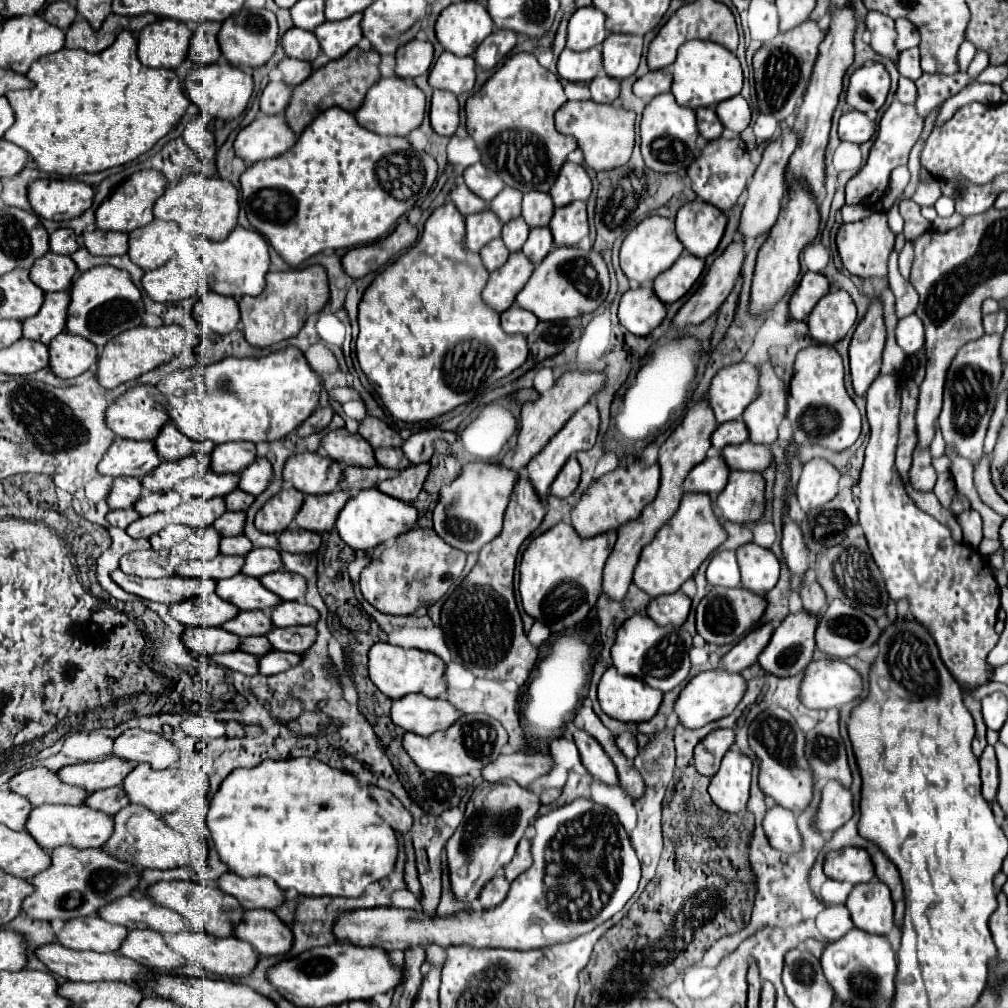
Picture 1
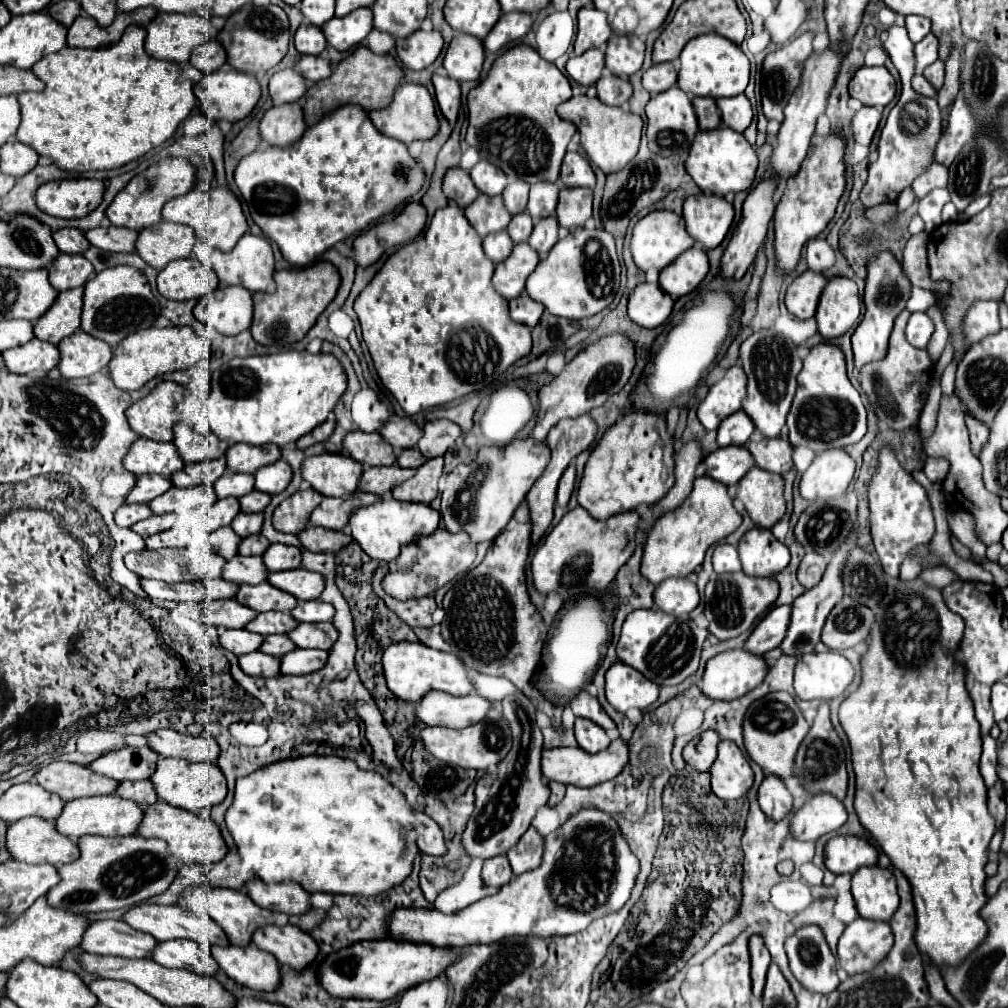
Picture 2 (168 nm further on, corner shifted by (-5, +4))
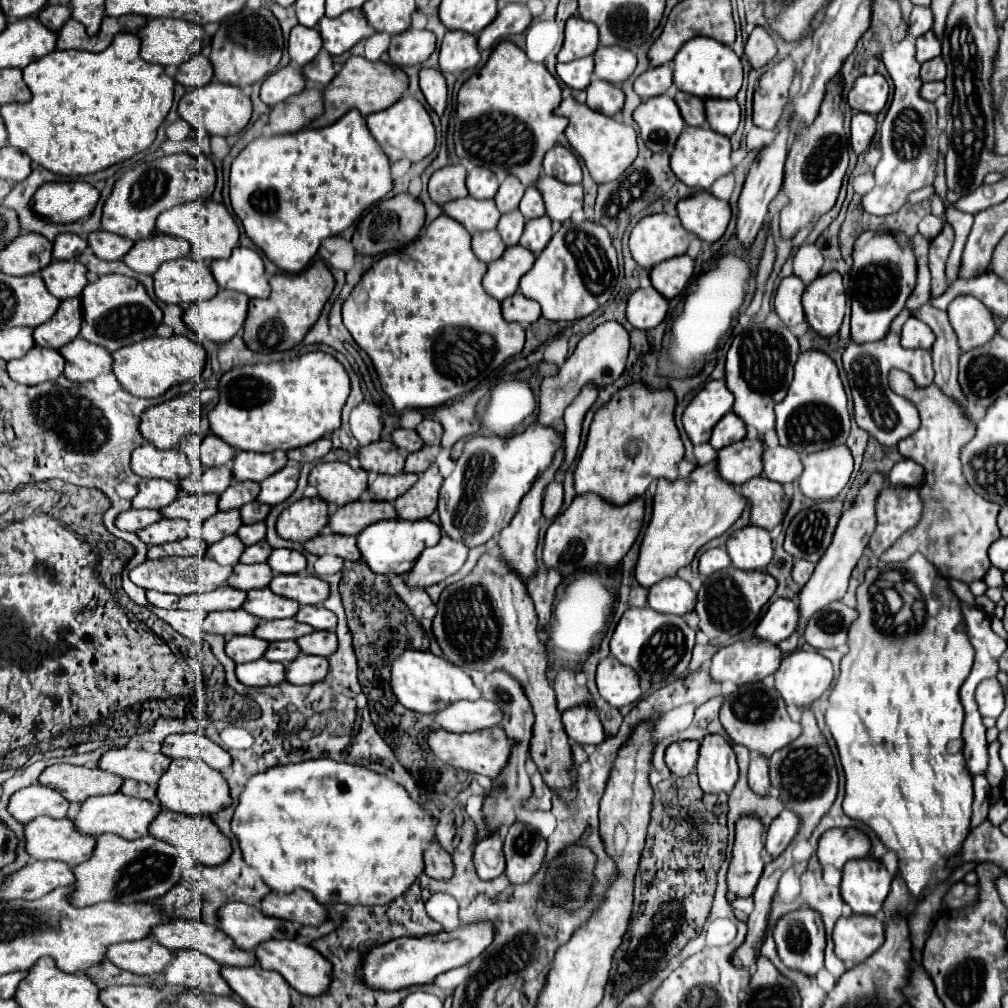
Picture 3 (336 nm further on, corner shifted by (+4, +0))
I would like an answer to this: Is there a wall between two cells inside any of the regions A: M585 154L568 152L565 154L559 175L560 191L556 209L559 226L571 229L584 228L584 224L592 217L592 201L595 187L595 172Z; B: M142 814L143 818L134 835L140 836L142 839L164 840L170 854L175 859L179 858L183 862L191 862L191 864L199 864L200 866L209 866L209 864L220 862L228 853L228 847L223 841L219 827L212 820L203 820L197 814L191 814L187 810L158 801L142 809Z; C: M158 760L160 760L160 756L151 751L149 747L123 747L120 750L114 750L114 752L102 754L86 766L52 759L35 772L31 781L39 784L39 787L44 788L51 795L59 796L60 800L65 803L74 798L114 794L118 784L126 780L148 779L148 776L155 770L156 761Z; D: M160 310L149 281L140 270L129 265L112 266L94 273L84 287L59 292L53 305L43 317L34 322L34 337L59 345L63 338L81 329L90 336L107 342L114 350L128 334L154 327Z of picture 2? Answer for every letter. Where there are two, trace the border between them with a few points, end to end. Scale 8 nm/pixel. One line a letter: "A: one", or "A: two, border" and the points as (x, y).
A: two, border (561, 186), (590, 187), (593, 189)
B: one
C: two, border (85, 766), (96, 774), (111, 777), (119, 782)
D: two, border (84, 287), (81, 298), (80, 328)

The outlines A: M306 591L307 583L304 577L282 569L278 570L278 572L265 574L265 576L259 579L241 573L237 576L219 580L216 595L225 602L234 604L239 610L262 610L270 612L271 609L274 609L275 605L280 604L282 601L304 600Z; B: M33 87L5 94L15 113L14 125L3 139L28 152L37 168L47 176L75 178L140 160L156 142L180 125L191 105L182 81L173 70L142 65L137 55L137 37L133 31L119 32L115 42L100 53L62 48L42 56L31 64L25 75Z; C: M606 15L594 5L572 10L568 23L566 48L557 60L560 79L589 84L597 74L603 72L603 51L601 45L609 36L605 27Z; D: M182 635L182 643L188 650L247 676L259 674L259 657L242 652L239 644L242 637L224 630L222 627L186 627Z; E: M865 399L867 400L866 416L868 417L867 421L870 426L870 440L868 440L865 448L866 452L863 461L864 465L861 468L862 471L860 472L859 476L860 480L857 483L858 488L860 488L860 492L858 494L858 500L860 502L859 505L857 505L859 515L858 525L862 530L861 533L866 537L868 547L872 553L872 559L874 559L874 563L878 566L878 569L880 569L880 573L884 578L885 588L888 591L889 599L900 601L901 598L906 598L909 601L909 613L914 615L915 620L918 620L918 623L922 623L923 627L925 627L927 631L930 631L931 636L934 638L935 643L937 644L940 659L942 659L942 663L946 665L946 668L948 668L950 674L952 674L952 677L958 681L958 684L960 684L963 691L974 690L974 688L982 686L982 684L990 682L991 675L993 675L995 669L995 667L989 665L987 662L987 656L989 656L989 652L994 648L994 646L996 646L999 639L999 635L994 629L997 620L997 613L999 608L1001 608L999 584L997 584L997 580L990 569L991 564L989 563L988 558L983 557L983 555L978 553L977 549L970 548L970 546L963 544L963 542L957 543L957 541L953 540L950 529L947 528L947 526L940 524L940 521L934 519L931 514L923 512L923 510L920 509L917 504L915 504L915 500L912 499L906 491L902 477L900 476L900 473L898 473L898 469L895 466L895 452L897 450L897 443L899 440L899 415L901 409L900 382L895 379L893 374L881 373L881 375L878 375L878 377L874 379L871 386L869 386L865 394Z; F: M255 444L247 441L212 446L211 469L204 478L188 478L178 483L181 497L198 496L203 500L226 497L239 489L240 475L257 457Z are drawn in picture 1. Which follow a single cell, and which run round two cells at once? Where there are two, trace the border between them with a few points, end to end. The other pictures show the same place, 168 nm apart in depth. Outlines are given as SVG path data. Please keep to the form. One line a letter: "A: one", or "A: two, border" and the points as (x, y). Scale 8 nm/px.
A: two, border (259, 578), (263, 585), (283, 600)
B: one
C: two, border (567, 47), (574, 51), (581, 51), (595, 46), (600, 47)
D: two, border (238, 649), (212, 654), (208, 658)
E: one
F: two, border (210, 470), (219, 474), (230, 472), (239, 475)

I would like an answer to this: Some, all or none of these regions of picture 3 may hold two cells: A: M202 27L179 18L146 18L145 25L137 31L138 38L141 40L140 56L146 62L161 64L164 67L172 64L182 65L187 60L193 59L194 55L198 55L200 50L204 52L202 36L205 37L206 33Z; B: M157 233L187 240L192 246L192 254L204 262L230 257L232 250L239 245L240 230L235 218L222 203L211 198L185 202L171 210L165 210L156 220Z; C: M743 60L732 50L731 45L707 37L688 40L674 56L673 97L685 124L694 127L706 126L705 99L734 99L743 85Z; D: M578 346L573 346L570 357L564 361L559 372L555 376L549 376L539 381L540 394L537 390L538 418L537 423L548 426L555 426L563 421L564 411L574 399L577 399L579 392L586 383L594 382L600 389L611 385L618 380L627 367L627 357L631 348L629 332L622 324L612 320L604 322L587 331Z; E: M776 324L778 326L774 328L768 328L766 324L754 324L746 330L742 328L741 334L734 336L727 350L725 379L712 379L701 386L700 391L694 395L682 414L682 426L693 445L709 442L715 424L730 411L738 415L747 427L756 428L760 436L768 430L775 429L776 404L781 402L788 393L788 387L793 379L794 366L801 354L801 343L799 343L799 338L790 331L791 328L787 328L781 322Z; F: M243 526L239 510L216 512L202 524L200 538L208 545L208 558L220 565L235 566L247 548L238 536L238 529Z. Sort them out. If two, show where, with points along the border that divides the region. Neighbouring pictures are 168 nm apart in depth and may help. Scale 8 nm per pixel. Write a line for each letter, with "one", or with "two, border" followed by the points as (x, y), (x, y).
A: one
B: one
C: two, border (674, 90), (685, 91), (704, 99)
D: one
E: two, border (725, 379), (725, 387), (733, 395), (733, 410)
F: two, border (235, 535), (225, 535), (218, 541), (208, 545)

